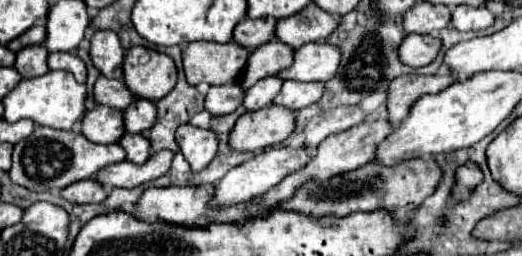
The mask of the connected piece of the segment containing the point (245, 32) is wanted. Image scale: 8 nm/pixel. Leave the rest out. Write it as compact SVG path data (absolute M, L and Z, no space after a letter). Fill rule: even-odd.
M246 17L234 27L236 43L240 43L246 49L256 49L272 41L274 37L276 37L276 19L272 17L264 17L260 21Z

